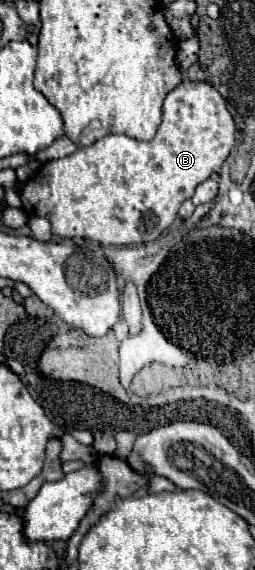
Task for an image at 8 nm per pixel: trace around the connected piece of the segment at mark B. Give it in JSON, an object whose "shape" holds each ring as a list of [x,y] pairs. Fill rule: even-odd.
{"shape":[[[181,82],[163,102],[163,120],[153,140],[139,142],[123,134],[109,134],[93,146],[43,164],[21,190],[23,210],[29,216],[49,218],[53,234],[61,238],[89,238],[103,246],[151,242],[173,224],[181,202],[191,198],[203,180],[221,170],[233,144],[235,124],[221,94],[205,82]]]}

